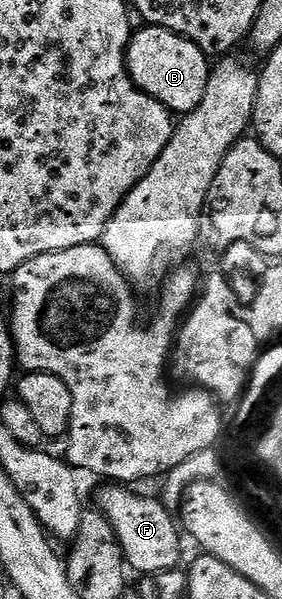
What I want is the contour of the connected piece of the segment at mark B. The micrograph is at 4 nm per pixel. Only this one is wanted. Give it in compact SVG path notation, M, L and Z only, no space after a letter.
M143 25L131 36L131 43L127 46L127 71L131 80L138 85L149 97L161 101L176 116L182 117L197 109L201 105L201 97L205 97L205 89L209 85L212 64L209 57L193 41L189 41L183 35L173 33L169 29Z

